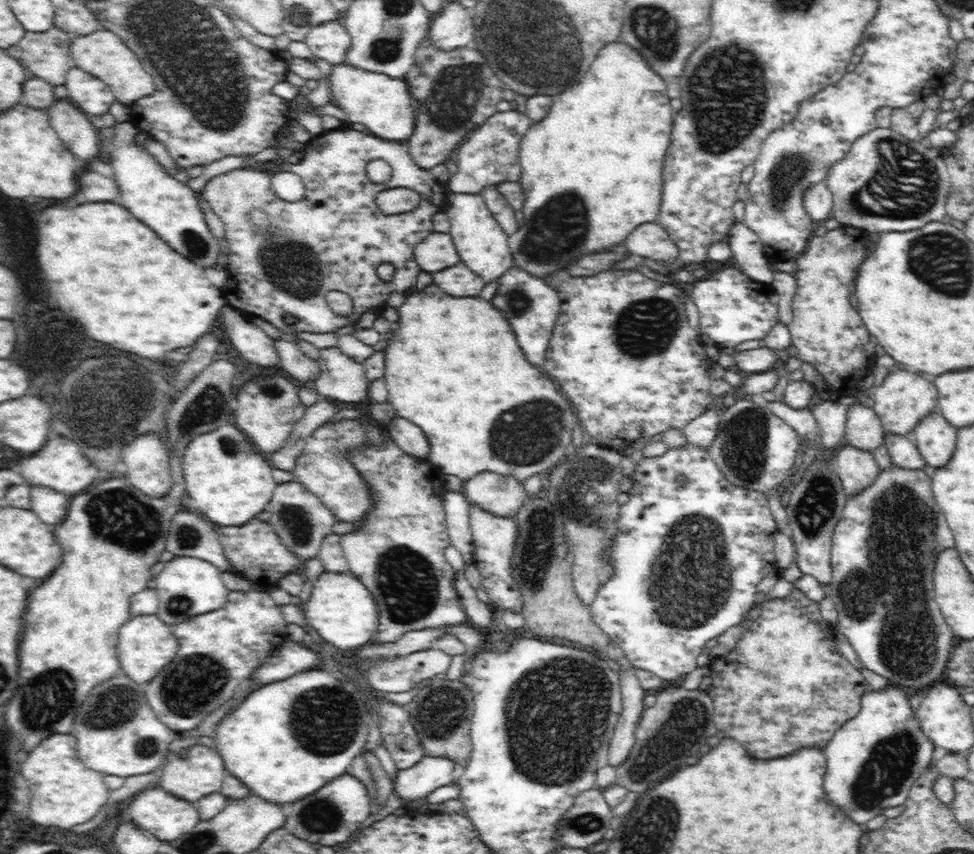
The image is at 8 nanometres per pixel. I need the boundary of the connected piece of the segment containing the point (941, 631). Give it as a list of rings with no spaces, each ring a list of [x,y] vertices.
[[[892,464],[888,468],[881,470],[876,476],[876,480],[868,488],[862,492],[856,492],[854,496],[847,496],[842,517],[838,520],[833,532],[831,552],[832,580],[829,582],[828,588],[826,588],[826,596],[832,597],[835,608],[838,611],[838,622],[834,630],[840,630],[840,632],[844,633],[848,640],[852,642],[854,649],[856,649],[857,658],[860,658],[860,662],[864,663],[868,670],[882,675],[887,682],[896,683],[896,686],[910,686],[910,690],[911,688],[922,688],[922,686],[934,682],[942,674],[942,670],[945,670],[946,663],[951,655],[952,646],[954,646],[954,631],[952,628],[948,628],[948,622],[944,620],[944,616],[940,616],[940,610],[938,610],[938,606],[934,602],[932,574],[934,572],[936,555],[940,551],[954,546],[955,540],[952,530],[944,519],[940,507],[934,501],[931,476],[928,476],[923,468],[913,470],[912,468],[901,468],[897,464]]]

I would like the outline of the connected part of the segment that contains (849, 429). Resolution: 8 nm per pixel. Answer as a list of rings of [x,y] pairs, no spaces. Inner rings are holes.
[[[853,402],[847,410],[844,441],[872,451],[884,440],[885,430],[873,407]]]

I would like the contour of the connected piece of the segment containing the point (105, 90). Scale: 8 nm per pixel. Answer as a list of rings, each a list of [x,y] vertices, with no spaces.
[[[73,66],[65,76],[65,97],[86,114],[101,116],[115,100],[108,85],[99,78]]]

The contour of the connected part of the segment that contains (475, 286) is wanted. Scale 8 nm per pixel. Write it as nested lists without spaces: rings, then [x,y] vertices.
[[[462,262],[436,271],[432,280],[440,287],[442,294],[454,296],[478,296],[484,288],[480,275]]]

